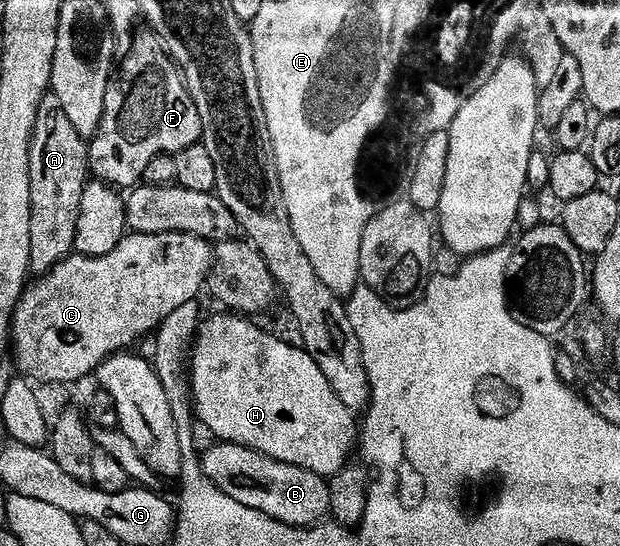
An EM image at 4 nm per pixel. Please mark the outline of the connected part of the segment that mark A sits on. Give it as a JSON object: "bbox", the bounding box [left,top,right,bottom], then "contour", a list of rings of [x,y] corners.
{"bbox":[29,96,91,275],"contour":[[[43,96],[29,153],[31,168],[31,256],[29,269],[34,275],[48,274],[64,258],[74,253],[75,228],[79,228],[79,204],[83,204],[85,185],[91,180],[89,147],[75,132],[59,96]]]}

